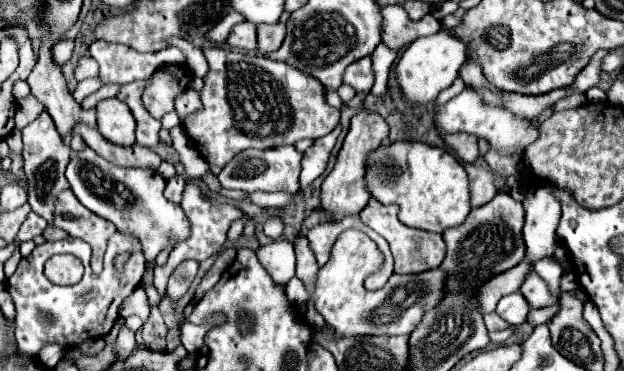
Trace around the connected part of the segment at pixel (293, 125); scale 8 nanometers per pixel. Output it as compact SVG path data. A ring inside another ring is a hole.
M219 46L203 52L211 66L201 92L203 110L187 116L183 128L209 166L223 168L247 148L267 150L303 138L317 140L339 124L339 110L327 104L319 80L305 76L297 68L253 52L223 50Z

